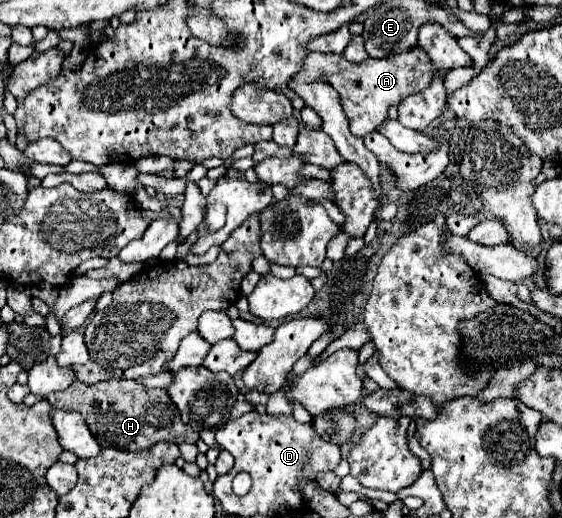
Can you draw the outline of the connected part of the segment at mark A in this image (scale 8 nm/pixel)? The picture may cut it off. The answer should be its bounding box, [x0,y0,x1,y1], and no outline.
[293,48,435,138]

